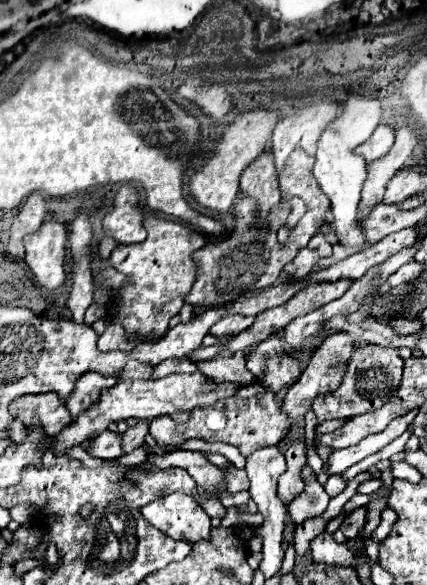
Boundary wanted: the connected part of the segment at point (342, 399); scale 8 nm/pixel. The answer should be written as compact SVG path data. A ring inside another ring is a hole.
M366 345L364 349L360 349L352 357L342 385L334 391L324 393L322 397L316 399L316 403L312 403L312 409L318 417L318 421L322 423L326 419L362 415L362 413L368 413L368 411L378 409L380 405L384 405L384 401L388 397L392 397L392 393L396 393L396 389L400 385L402 365L404 365L404 361L398 357L398 351L392 349L392 347Z

